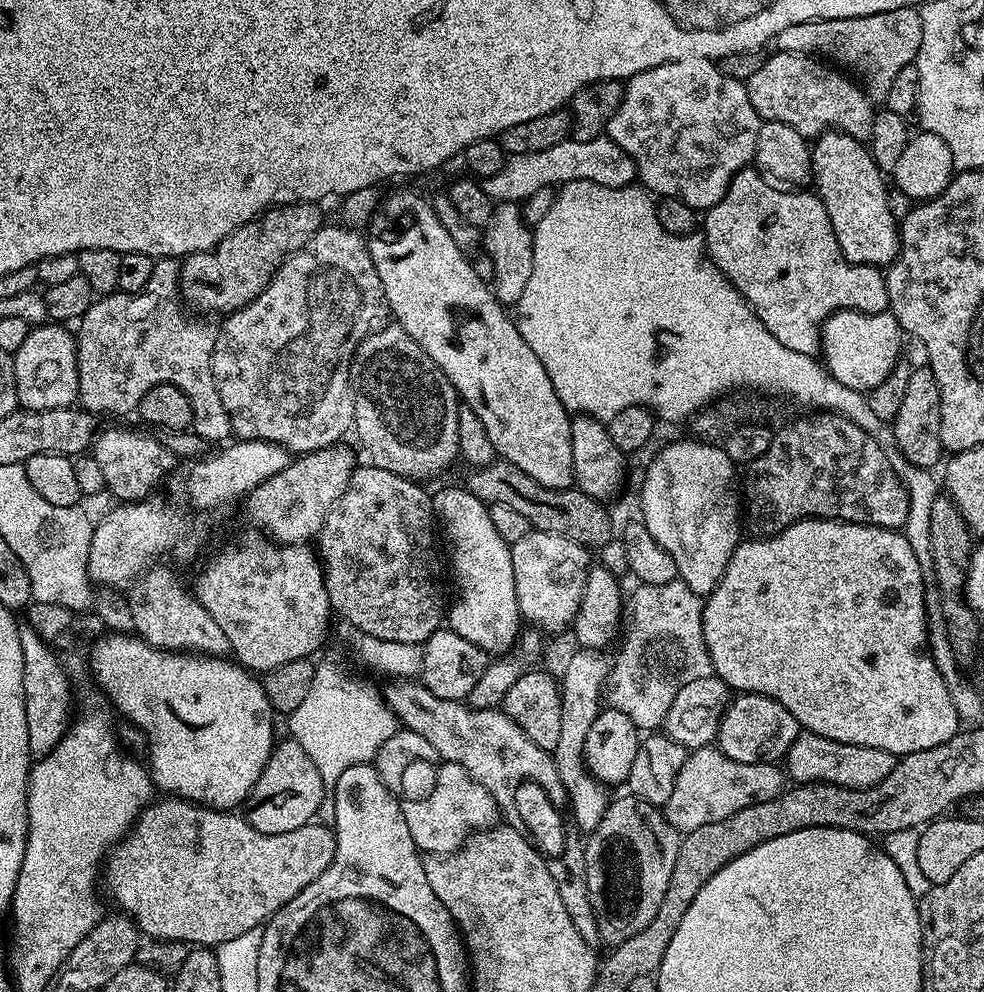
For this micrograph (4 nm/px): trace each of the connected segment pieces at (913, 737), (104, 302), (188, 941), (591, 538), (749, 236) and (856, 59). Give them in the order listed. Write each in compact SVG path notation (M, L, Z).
M813 518L791 524L777 536L745 539L734 550L716 589L709 592L703 601L702 630L706 650L712 659L713 673L737 693L753 692L759 696L774 698L779 704L786 706L790 714L794 714L803 731L813 732L822 738L834 738L834 742L874 746L874 750L886 750L897 758L909 756L918 750L930 750L930 746L942 746L942 742L950 742L950 738L961 731L962 723L951 700L950 690L928 652L925 587L918 560L910 548L910 542L900 530L876 528L872 524L851 524L845 520Z
M176 258L157 259L154 274L150 274L150 282L146 282L141 292L117 290L110 296L93 299L90 310L86 310L74 332L80 391L78 404L81 409L93 414L113 412L114 415L120 416L123 412L135 413L146 390L159 384L178 386L178 390L182 390L182 394L190 398L191 431L207 442L224 439L227 441L233 435L232 423L226 406L222 406L222 394L218 394L212 369L212 355L218 328L215 323L212 325L208 321L211 319L190 314L180 294L180 266L181 261Z
M160 799L145 808L140 819L132 825L132 831L120 841L115 850L109 851L106 863L102 868L103 883L104 880L108 883L109 894L120 903L119 911L131 916L139 924L141 933L145 937L153 936L151 938L153 941L183 942L188 946L215 946L222 942L230 942L230 938L245 936L250 930L260 928L265 922L271 920L272 915L279 908L286 906L286 902L290 902L290 898L294 898L303 888L310 886L310 882L314 882L314 878L318 878L318 874L322 874L322 870L331 866L336 858L336 833L327 823L309 822L298 826L298 830L290 830L286 834L262 834L252 828L251 822L243 815L233 814L231 811L219 808L205 808L190 800Z
M497 458L484 468L478 468L467 473L466 487L485 504L498 502L510 506L513 510L520 511L537 532L562 534L574 542L583 544L589 550L599 549L601 545L613 539L614 533L611 526L609 509L603 503L590 498L579 488L547 488L542 482L534 482L530 474L522 474L518 466L509 460Z
M749 166L736 173L736 177L730 182L726 195L714 207L707 209L703 213L702 235L704 243L708 246L708 257L716 263L718 270L722 270L725 278L740 291L744 301L754 310L754 314L758 314L762 326L766 326L766 330L770 330L770 334L774 334L774 338L778 338L778 342L782 342L782 346L786 346L790 350L798 350L798 354L815 357L820 352L820 330L824 327L824 321L828 319L831 313L841 310L850 312L889 311L888 281L885 273L879 267L871 264L852 264L842 254L842 250L838 246L838 238L834 238L834 230L830 226L830 218L826 214L826 206L820 201L815 191L785 190L783 187L765 179L755 167Z
M903 8L854 18L798 22L798 26L786 26L786 30L776 36L774 48L778 52L823 58L841 69L851 70L858 77L869 100L884 102L890 94L894 77L907 64L915 61L921 42L922 18L919 11L915 8Z

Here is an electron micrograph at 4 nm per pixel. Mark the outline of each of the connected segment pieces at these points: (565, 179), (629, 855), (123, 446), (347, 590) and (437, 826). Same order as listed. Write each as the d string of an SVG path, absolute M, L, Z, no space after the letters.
M603 135L590 142L578 142L569 138L558 142L558 146L550 146L550 150L508 156L502 171L497 176L487 177L483 185L493 201L523 202L537 190L559 189L560 185L569 184L575 180L598 182L598 186L626 188L636 179L636 167L630 154L626 154L622 146L618 146L608 139L607 135Z
M623 795L609 803L602 822L583 845L590 906L594 906L601 941L608 946L620 944L650 926L650 918L658 914L666 886L670 886L682 839L657 805Z
M108 428L93 439L90 454L102 466L102 478L107 491L113 492L120 502L146 500L160 484L160 479L178 463L177 457L165 447L163 439L155 440L132 428Z
M357 466L354 471L352 471L352 477L350 478L350 482L348 483L348 489L342 494L342 498L338 498L338 502L334 505L334 507L330 510L330 514L328 517L324 519L324 525L320 527L320 534L318 537L318 543L320 543L320 548L318 547L318 555L320 558L320 563L324 566L324 581L326 582L326 588L328 590L328 597L330 598L330 602L332 603L333 613L338 617L345 616L346 619L349 620L350 623L356 627L355 631L357 633L363 634L365 636L373 636L374 638L378 638L379 640L385 640L386 642L406 642L407 644L419 644L423 645L425 640L430 638L430 634L434 634L436 631L442 627L446 620L446 600L444 604L444 572L446 576L446 564L440 561L440 552L436 549L436 532L438 536L438 528L434 523L434 513L432 510L432 496L429 493L424 493L419 483L414 480L409 480L407 476L399 476L398 474L394 474L390 470L382 470L381 468L374 468L371 466Z
M444 762L439 766L428 796L421 800L405 799L403 805L410 838L414 838L421 853L446 856L449 852L457 852L474 830L491 825L498 809L496 799L481 784L474 782L462 765Z

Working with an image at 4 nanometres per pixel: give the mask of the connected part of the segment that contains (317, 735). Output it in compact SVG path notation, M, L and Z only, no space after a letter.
M322 662L316 664L316 673L314 674L314 683L310 686L310 691L306 693L306 698L302 702L302 706L298 706L298 710L294 710L287 717L288 728L290 731L291 739L298 742L298 746L302 746L302 750L306 750L306 754L310 754L310 758L314 762L314 766L318 766L318 774L322 774L322 782L324 783L324 797L320 803L320 811L318 813L319 819L324 822L332 822L336 819L336 787L338 786L338 778L342 778L342 773L346 770L350 770L350 766L358 766L359 764L372 764L376 759L378 750L382 746L382 742L386 742L386 738L393 736L398 730L398 721L396 716L388 708L388 705L384 702L381 689L378 687L371 688L364 680L351 680L350 677L344 676L344 672L336 664L322 664Z

